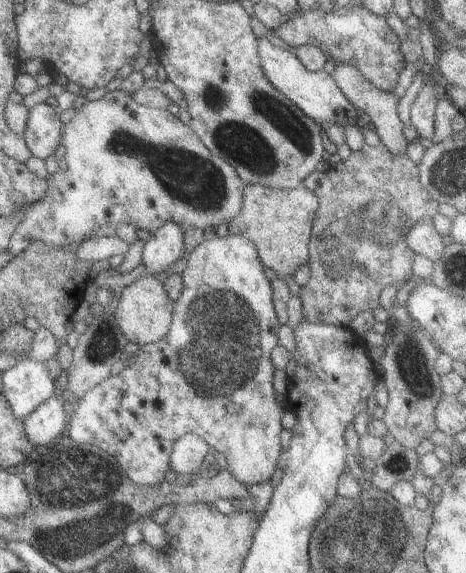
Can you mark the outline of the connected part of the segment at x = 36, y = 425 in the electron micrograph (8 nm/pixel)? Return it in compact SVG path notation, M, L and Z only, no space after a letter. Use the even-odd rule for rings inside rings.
M54 394L23 420L26 438L38 451L47 449L66 432L68 421L62 400Z

